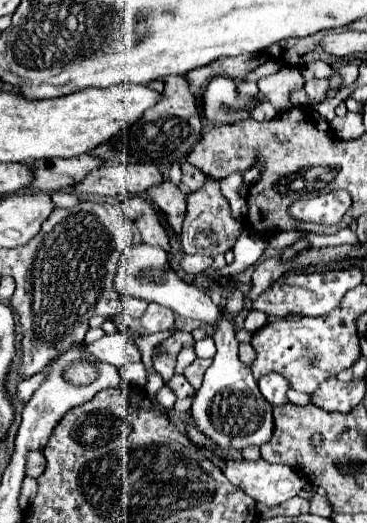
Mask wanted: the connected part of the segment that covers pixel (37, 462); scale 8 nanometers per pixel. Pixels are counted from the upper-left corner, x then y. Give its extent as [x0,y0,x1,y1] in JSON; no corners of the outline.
[25,451,45,477]

